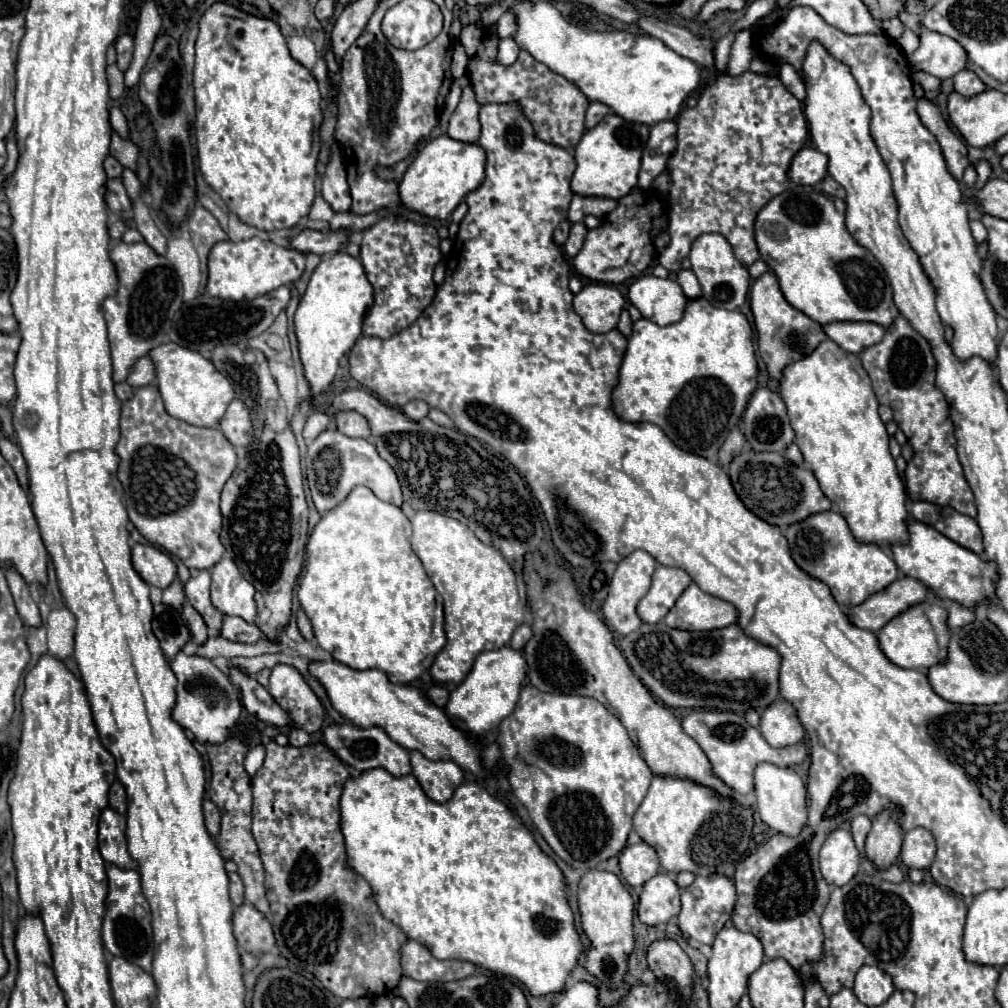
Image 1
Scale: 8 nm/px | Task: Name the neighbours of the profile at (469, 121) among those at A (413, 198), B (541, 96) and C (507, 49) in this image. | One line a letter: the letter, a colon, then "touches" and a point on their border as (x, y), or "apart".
A: touches (460, 141)
B: touches (475, 95)
C: apart

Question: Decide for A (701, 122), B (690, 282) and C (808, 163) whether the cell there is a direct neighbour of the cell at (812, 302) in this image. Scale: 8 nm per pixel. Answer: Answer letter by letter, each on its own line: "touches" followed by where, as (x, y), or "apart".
A: touches (757, 214)
B: apart
C: touches (803, 184)

